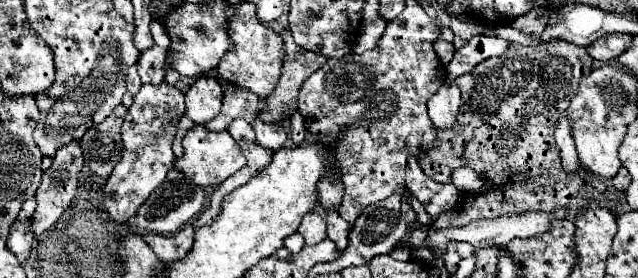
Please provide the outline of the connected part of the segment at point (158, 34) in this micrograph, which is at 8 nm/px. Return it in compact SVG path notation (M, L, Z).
M153 20L150 25L150 30L151 36L153 36L153 40L155 40L155 44L157 44L157 46L163 46L163 48L167 48L167 46L169 46L170 39L169 36L167 36L162 22Z

